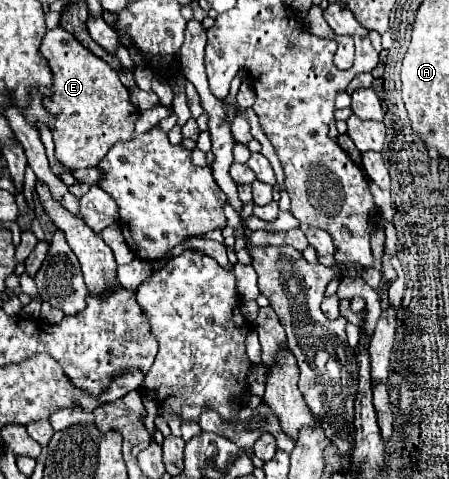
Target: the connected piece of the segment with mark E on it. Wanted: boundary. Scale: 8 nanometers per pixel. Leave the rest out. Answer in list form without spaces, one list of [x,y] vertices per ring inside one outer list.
[[[64,28],[48,30],[42,40],[40,56],[46,58],[52,72],[52,88],[42,88],[42,104],[54,118],[50,124],[56,158],[68,170],[94,168],[108,150],[126,138],[132,138],[138,108],[132,106],[129,91],[116,71],[87,50]]]

